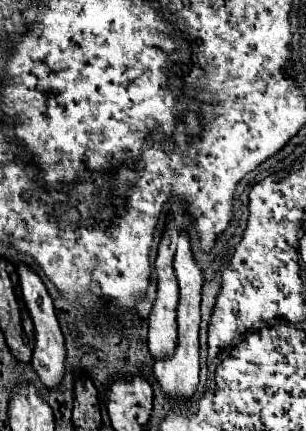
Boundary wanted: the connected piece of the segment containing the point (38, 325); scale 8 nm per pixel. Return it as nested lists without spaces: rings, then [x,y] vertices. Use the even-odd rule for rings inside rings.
[[[19,266],[19,280],[21,280],[21,288],[23,288],[23,298],[27,304],[27,310],[31,314],[31,320],[35,324],[35,350],[33,350],[33,370],[37,372],[39,380],[43,382],[45,388],[55,390],[59,388],[63,376],[65,376],[65,342],[63,342],[63,334],[53,310],[53,300],[47,294],[45,284],[41,282],[41,278],[27,266]]]

